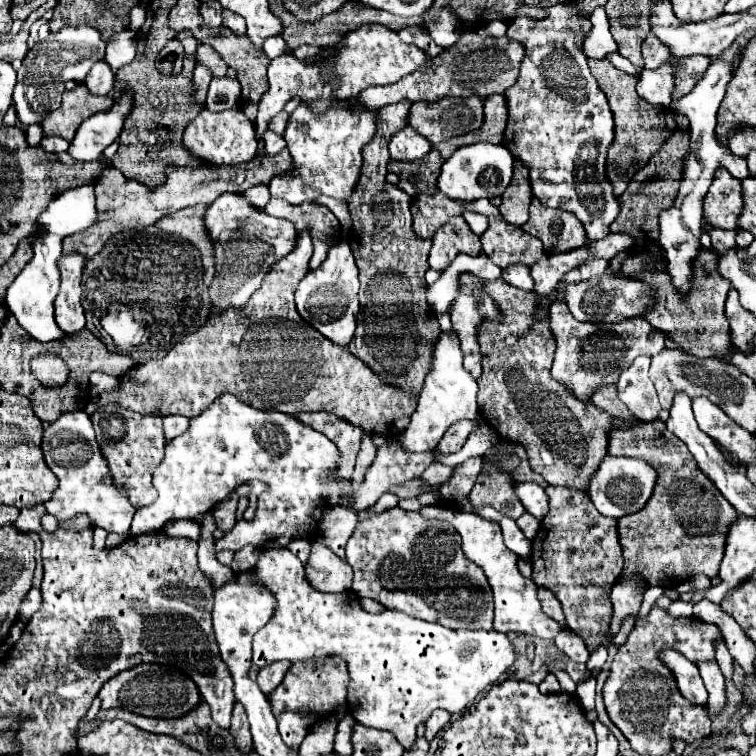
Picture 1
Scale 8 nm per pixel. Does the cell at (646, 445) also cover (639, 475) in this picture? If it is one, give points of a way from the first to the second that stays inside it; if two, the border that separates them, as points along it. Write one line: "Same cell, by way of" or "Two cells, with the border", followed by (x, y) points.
Two cells, with the border (607, 455), (643, 459), (657, 472), (655, 488), (653, 488), (652, 496), (645, 504), (645, 507), (634, 514), (617, 519)

